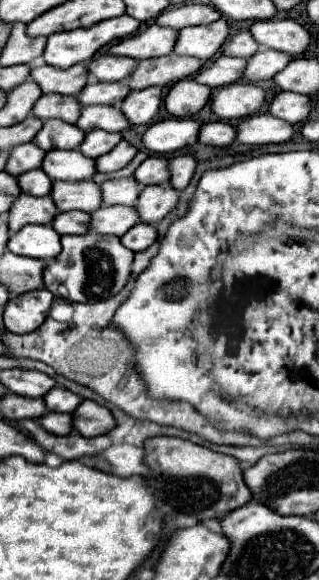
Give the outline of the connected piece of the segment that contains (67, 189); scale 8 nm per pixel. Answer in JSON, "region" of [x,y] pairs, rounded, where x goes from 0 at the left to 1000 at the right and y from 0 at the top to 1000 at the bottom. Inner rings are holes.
{"region":[[[292,310],[260,314],[166,314],[160,341],[179,352],[185,366],[216,362],[260,362],[260,366],[298,366],[323,352],[317,324]]]}

